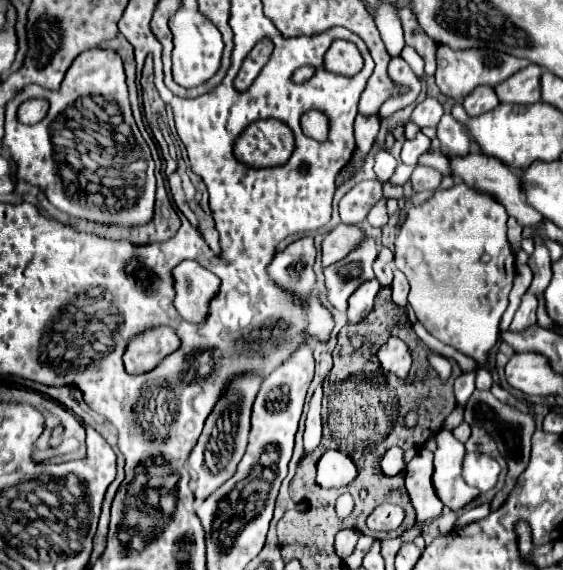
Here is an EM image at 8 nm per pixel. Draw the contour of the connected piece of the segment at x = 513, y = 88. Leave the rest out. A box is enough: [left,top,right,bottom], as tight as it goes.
[494,64,540,104]

